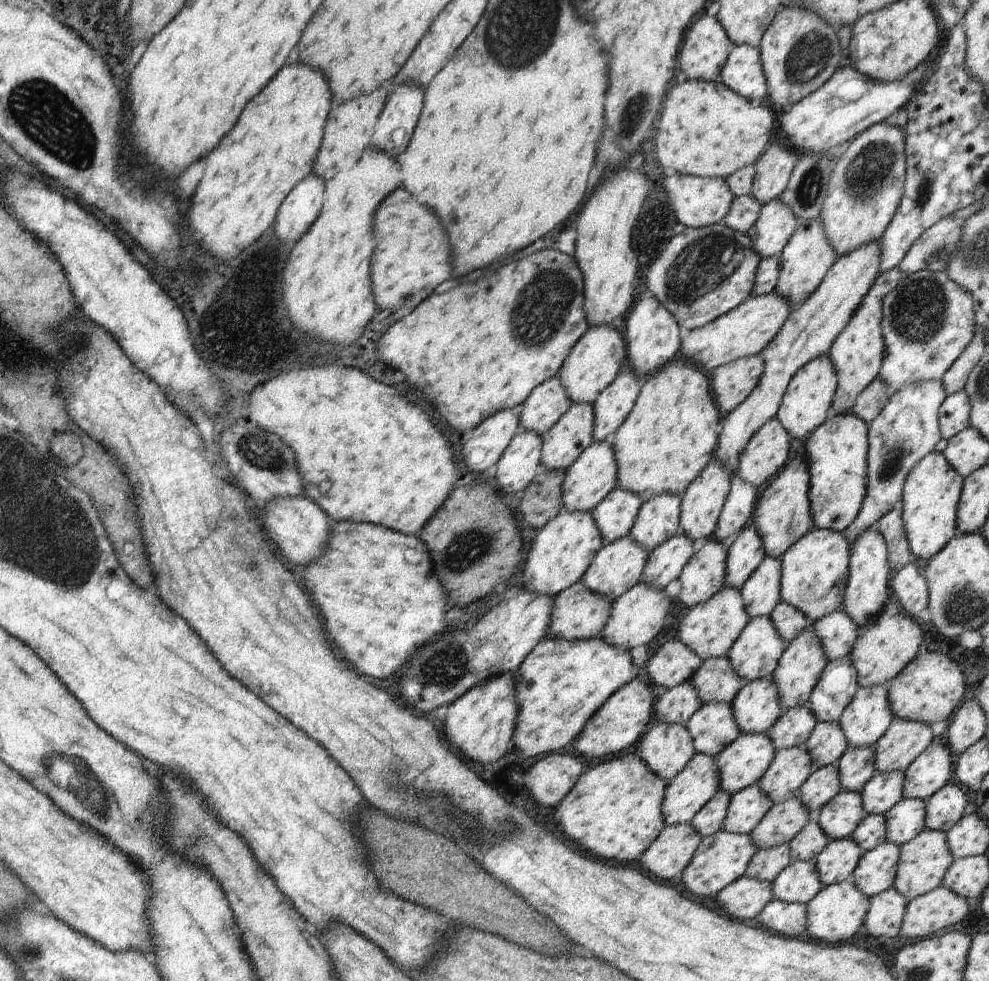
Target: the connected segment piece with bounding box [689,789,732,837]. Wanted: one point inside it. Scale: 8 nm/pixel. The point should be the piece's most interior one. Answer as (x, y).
(709, 820)

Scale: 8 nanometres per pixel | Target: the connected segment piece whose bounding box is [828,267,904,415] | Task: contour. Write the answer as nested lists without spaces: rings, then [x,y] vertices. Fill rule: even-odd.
[[[893,268],[878,275],[870,290],[864,295],[862,304],[856,309],[849,323],[840,331],[833,342],[828,356],[837,372],[837,389],[833,398],[833,410],[836,415],[845,415],[855,405],[855,400],[862,391],[879,376],[885,355],[881,320],[883,315],[883,298],[898,286],[903,272]]]

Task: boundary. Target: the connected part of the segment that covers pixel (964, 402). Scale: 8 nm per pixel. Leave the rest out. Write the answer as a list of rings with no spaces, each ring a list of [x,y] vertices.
[[[964,390],[948,395],[939,410],[942,438],[950,440],[965,428],[970,427],[970,411],[970,399]]]

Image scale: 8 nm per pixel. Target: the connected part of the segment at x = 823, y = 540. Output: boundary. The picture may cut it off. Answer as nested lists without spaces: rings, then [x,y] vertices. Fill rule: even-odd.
[[[814,529],[800,538],[782,557],[780,597],[812,622],[842,608],[849,576],[850,544],[844,534]]]

